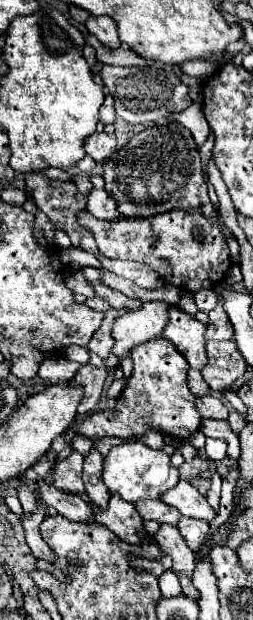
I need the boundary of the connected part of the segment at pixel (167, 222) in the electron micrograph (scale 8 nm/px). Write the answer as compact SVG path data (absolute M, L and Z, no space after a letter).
M170 210L142 220L112 220L112 222L94 220L90 212L82 212L78 220L80 224L84 224L84 228L92 232L92 236L96 236L98 250L106 258L132 258L142 264L148 264L160 274L164 282L182 286L190 292L212 286L214 280L210 278L210 274L218 266L228 268L228 248L224 234L216 226L214 218L204 216L200 212Z

